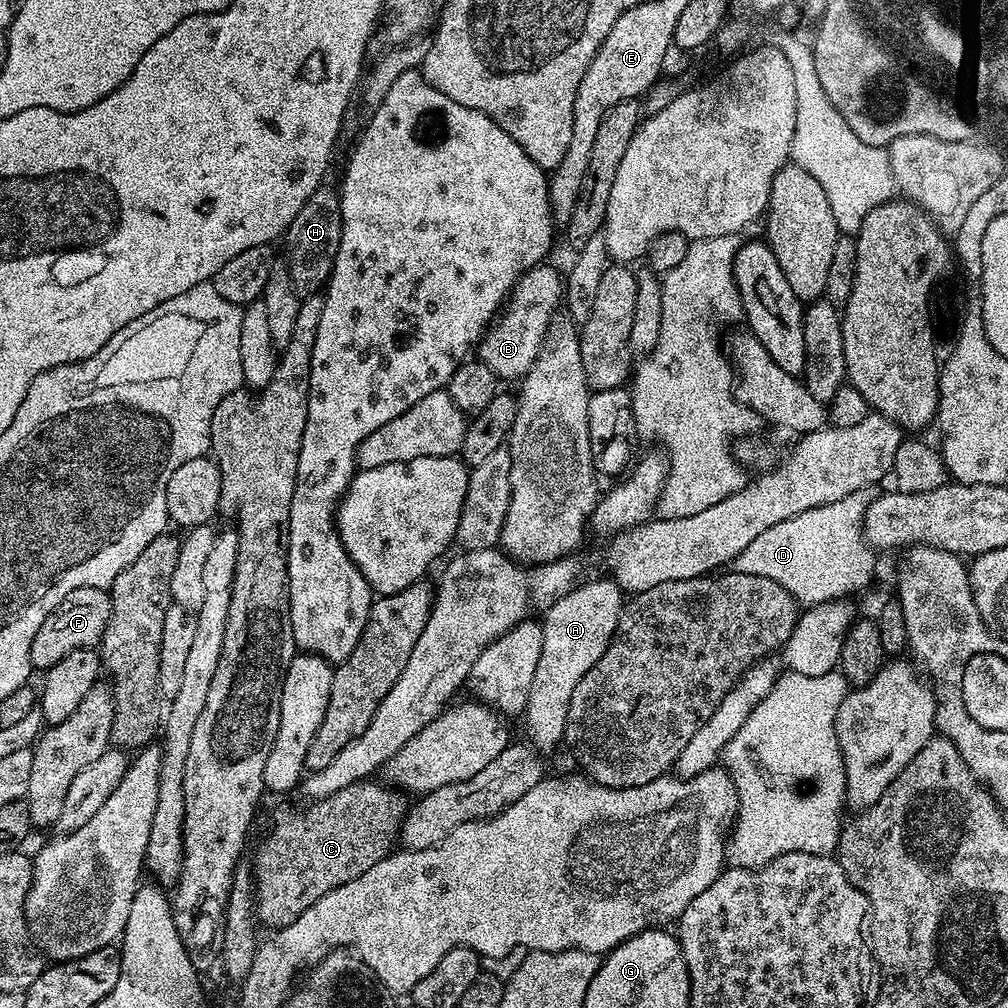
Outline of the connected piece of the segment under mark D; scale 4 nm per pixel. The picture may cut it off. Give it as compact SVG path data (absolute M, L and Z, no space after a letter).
M864 490L846 494L846 498L838 498L838 502L806 510L794 518L786 518L786 522L770 526L770 530L762 530L762 534L758 534L758 538L754 538L754 542L750 542L750 546L746 546L746 550L736 556L735 571L778 582L778 586L790 593L800 606L825 604L849 597L850 592L856 592L871 582L872 571L876 568L877 553L864 539L864 515L870 503L868 495Z

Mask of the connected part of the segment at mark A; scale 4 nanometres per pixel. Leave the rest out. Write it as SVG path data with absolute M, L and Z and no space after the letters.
M588 580L571 588L543 613L542 654L538 657L538 670L530 686L528 704L522 720L528 723L528 736L532 748L541 753L561 747L566 726L566 710L570 710L570 694L574 686L602 658L606 646L612 641L622 607L622 589L615 580Z

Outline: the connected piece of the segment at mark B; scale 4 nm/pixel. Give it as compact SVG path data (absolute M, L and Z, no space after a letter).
M545 262L536 265L530 271L525 272L522 277L522 288L524 284L524 301L513 299L510 307L507 307L499 317L498 322L493 323L484 333L483 340L478 345L478 359L501 381L519 381L530 370L530 366L536 361L536 355L540 353L540 348L544 344L544 336L548 333L549 326L552 325L554 317L557 315L556 307L562 304L562 276L555 272L550 266L551 263Z

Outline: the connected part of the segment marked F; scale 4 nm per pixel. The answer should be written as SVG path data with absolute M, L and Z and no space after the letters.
M82 586L71 592L48 615L46 622L42 622L42 630L38 630L38 634L34 636L34 642L30 648L33 669L52 668L58 662L62 662L62 658L66 658L66 654L74 654L74 650L79 648L95 649L110 622L111 609L112 597L103 588Z

